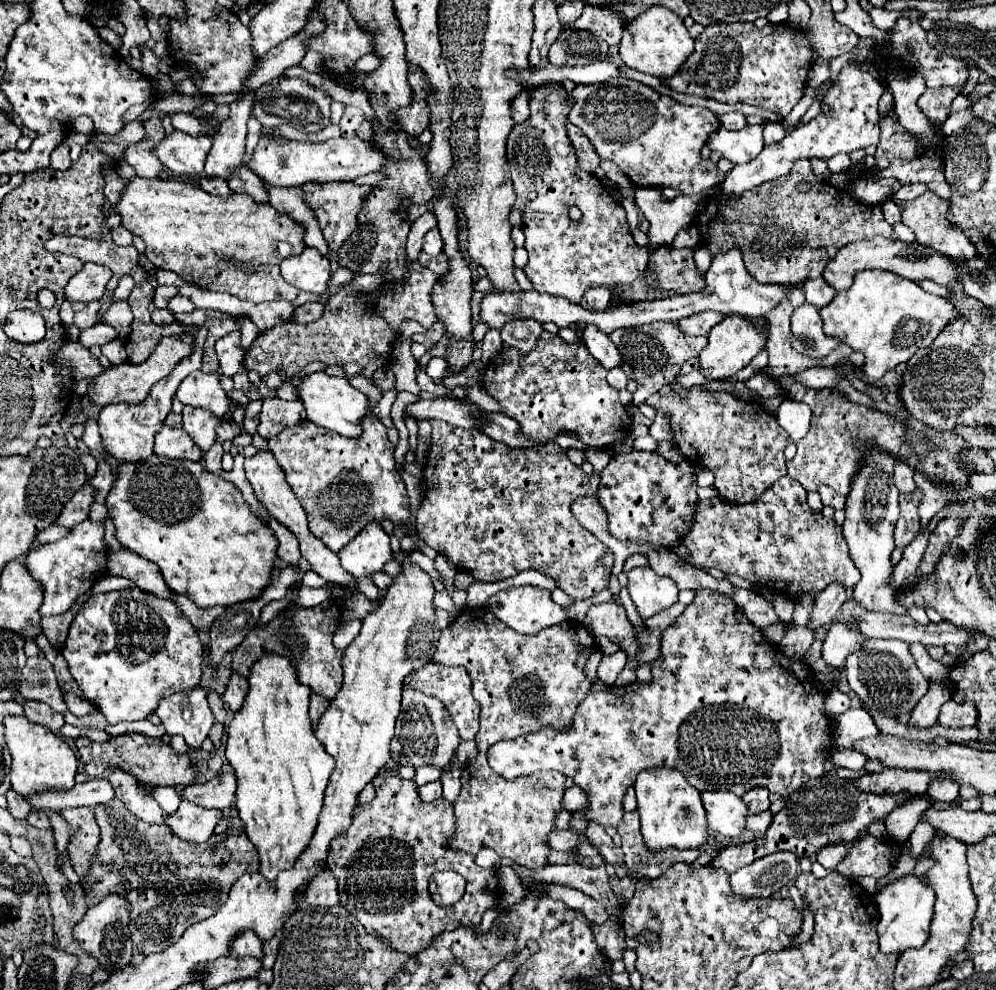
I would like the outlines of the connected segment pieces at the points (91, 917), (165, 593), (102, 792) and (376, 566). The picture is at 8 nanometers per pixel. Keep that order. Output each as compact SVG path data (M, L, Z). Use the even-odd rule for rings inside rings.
M109 893L97 905L91 905L79 925L73 929L73 935L81 941L83 949L95 955L109 973L131 963L131 933L129 933L129 901L125 895Z
M123 549L121 553L113 553L109 555L109 575L119 575L119 577L127 577L131 579L139 589L157 595L161 599L173 599L175 591L171 591L167 587L167 583L163 581L163 575L159 571L159 567L127 549Z
M89 779L85 783L73 785L69 791L49 791L49 793L33 793L31 797L23 797L33 809L65 809L65 807L79 807L79 805L99 805L107 803L115 797L109 781L105 779Z
M371 523L363 533L359 533L359 537L355 537L355 541L339 551L339 559L343 569L359 579L381 571L385 563L395 561L396 557L383 527L379 523Z

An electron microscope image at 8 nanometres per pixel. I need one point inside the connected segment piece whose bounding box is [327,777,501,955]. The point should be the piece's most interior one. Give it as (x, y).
(383, 862)

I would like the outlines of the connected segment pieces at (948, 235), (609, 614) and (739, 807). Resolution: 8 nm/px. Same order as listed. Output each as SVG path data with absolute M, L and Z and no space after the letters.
M933 191L931 193L925 193L913 201L895 201L897 207L901 207L901 213L903 213L903 225L907 225L915 235L917 235L917 241L923 243L923 245L929 245L933 249L937 249L939 253L955 259L955 261L963 261L963 259L971 259L977 255L975 247L969 243L969 239L965 237L965 233L955 227L953 223L949 223L947 219L947 211L951 207L951 201L945 201L941 197L937 197Z
M613 601L591 605L583 625L593 635L603 635L609 641L617 643L629 657L635 657L639 651L639 639L633 633L633 625L629 623L625 609Z
M701 791L711 831L723 837L737 837L745 827L747 805L731 791Z

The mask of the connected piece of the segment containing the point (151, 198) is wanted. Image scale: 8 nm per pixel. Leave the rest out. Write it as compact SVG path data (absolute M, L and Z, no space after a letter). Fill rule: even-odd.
M135 175L127 179L115 211L121 217L121 225L147 243L149 261L155 267L175 271L191 285L209 291L227 291L253 303L277 299L293 301L299 295L297 287L283 281L279 263L291 255L299 255L305 249L303 227L291 221L287 215L279 215L271 205L255 205L255 201L243 195L231 195L229 199L215 197L191 181L183 183L171 179L143 179Z

